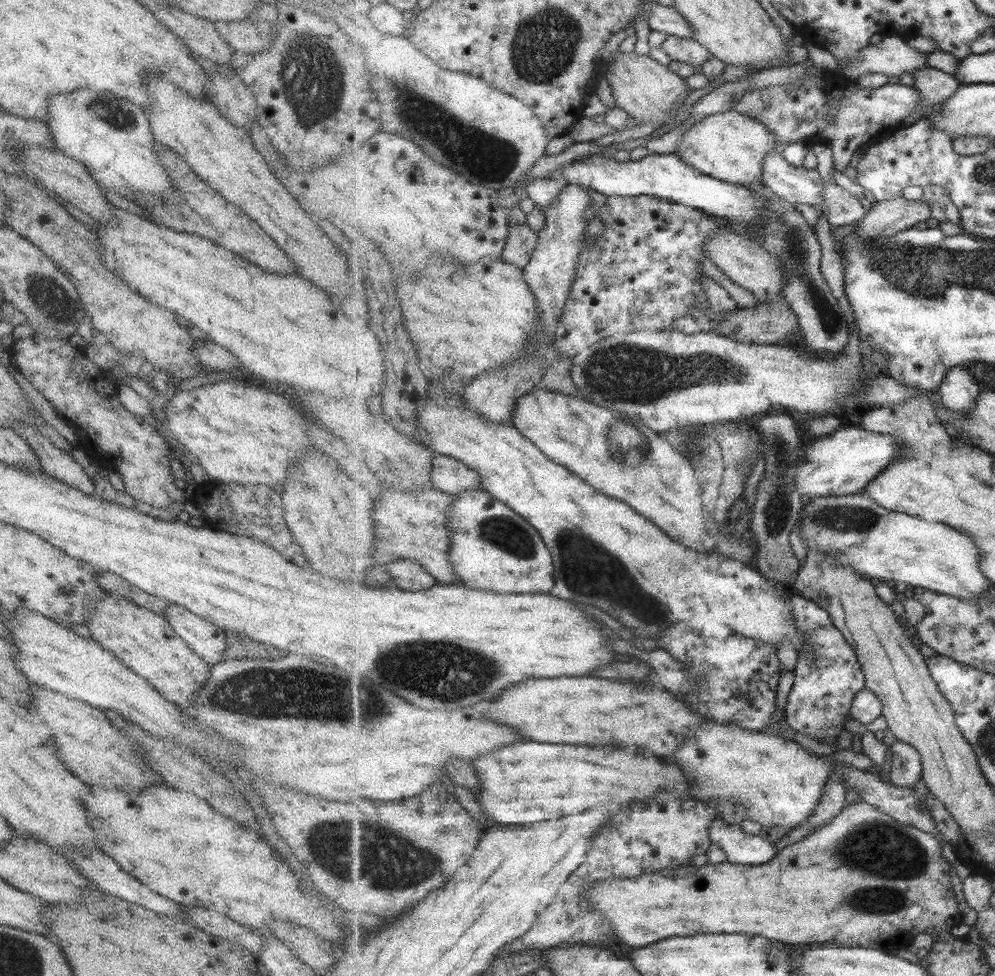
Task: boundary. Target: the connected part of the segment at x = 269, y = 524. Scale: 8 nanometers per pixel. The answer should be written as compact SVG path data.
M207 481L197 485L191 498L187 499L203 513L205 526L216 531L225 531L237 536L247 536L267 544L285 556L289 562L303 566L307 560L301 546L295 542L284 521L280 494L266 485L239 485Z

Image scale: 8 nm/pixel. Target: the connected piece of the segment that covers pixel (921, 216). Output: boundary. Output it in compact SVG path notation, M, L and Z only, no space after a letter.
M903 197L875 202L858 224L855 231L859 238L885 238L898 232L913 229L915 224L933 216L931 206L922 200L906 200Z

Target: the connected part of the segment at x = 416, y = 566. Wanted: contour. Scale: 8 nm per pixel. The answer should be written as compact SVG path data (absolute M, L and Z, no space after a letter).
M393 560L387 565L392 578L399 582L395 586L401 586L403 590L425 590L438 585L438 580L423 565L415 560Z

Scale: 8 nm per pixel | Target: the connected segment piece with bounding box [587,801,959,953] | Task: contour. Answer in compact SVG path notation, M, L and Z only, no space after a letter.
M855 803L847 805L831 822L819 827L819 830L811 832L802 841L793 843L789 847L778 852L777 856L765 864L755 866L745 866L733 864L728 860L723 863L714 863L703 866L679 866L673 870L665 870L659 874L647 874L643 876L643 882L639 878L635 880L613 880L607 884L599 884L591 896L587 896L587 901L603 913L603 917L611 923L614 932L618 934L618 941L632 948L646 948L657 942L671 939L675 936L698 936L703 933L717 932L719 934L749 934L753 936L765 936L770 940L779 940L785 944L793 945L825 945L835 943L840 946L873 948L885 952L893 953L900 948L901 944L909 944L913 936L921 933L929 933L932 937L943 938L951 934L951 928L955 926L955 916L959 914L959 902L953 892L951 884L951 864L941 855L941 844L939 840L929 832L923 832L919 828L907 825L902 821L895 820L886 812L881 811L875 805L865 803Z

